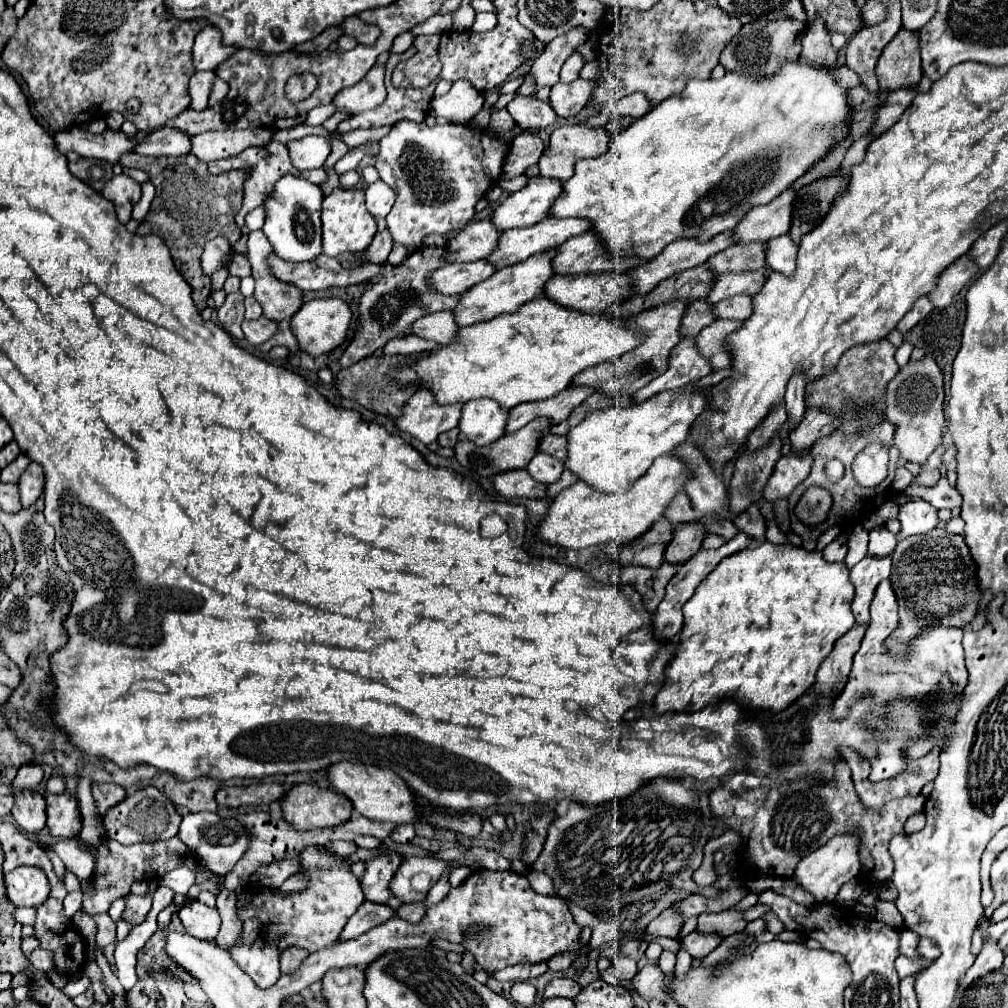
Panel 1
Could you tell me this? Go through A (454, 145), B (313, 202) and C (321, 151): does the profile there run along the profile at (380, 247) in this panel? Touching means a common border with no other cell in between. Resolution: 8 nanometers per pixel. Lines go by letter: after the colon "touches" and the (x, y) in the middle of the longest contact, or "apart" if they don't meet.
A: touches (391, 235)
B: apart
C: apart

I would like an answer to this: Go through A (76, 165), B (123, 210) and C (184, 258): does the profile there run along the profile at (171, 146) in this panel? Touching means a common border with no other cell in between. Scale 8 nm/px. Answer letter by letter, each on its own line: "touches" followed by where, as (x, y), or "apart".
A: apart
B: apart
C: touches (172, 156)

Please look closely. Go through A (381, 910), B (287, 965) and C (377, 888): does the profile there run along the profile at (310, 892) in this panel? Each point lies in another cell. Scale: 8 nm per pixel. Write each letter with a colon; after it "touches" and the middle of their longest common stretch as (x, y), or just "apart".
A: touches (349, 918)
B: touches (286, 950)
C: touches (362, 890)

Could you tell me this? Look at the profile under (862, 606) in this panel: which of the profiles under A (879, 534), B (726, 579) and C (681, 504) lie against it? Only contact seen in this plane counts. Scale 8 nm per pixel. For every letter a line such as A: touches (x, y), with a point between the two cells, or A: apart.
A: touches (878, 556)
B: touches (853, 595)
C: apart

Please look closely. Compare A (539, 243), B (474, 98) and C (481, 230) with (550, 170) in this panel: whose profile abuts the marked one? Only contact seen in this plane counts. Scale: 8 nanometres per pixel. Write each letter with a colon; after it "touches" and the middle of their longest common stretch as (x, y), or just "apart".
A: apart
B: apart
C: apart

